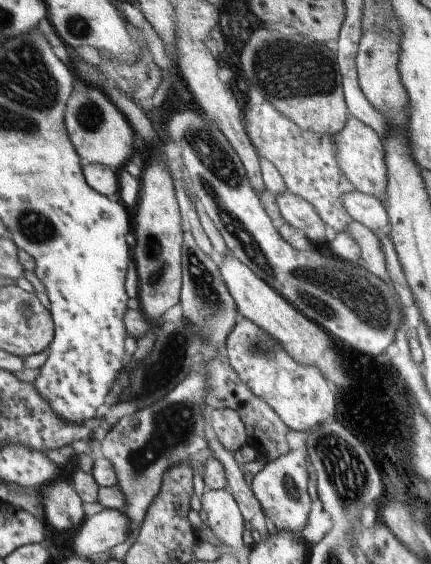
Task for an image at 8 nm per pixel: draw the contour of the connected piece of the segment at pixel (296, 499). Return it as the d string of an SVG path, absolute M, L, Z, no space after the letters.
M291 451L275 460L267 461L261 470L254 474L251 492L255 494L265 519L273 528L301 532L307 522L311 502L307 493L307 462L301 453Z

